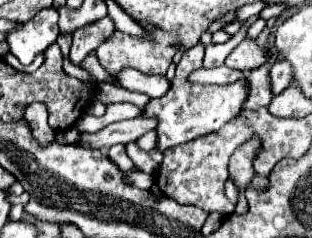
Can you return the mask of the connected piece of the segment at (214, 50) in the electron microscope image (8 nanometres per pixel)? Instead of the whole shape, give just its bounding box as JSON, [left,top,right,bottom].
[203,16,259,68]

